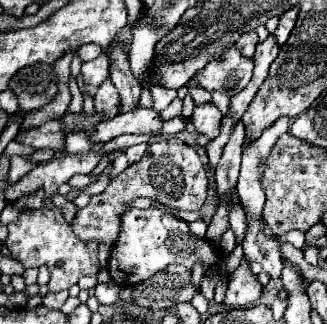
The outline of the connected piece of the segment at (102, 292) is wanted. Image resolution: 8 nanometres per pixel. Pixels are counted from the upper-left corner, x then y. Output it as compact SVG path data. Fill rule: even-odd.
M113 281L108 283L99 283L95 287L95 296L102 305L112 305L118 300L118 291L122 289Z

